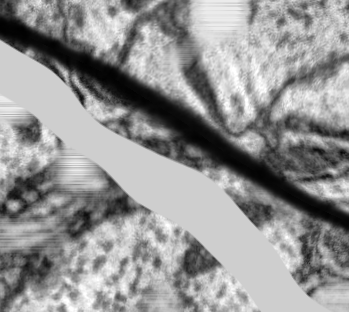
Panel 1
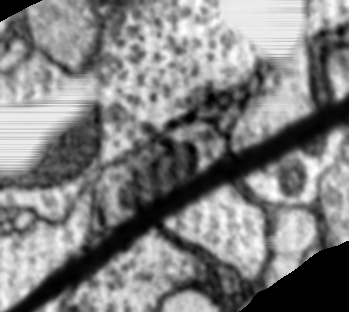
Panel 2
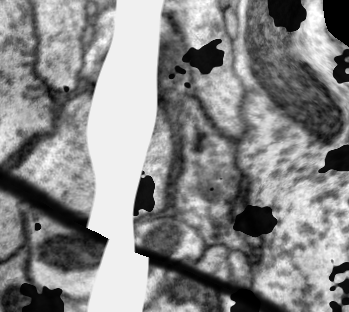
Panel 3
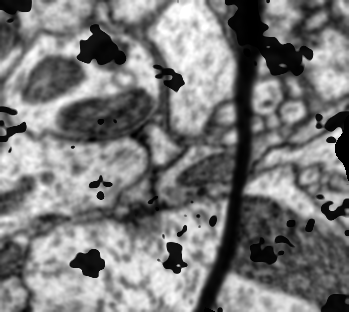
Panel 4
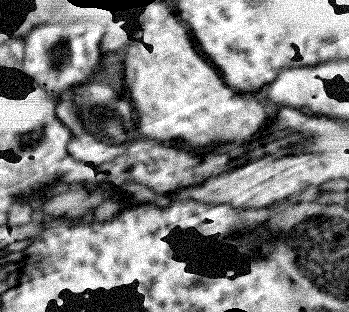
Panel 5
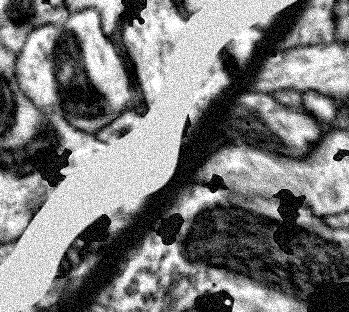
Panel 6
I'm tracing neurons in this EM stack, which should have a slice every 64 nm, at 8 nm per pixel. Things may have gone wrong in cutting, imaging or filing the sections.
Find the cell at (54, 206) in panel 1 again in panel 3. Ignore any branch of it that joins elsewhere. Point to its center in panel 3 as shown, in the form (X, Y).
(240, 266)

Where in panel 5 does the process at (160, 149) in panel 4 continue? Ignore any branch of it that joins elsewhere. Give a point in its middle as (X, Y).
(104, 130)

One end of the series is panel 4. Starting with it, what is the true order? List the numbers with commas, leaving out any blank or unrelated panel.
4, 2, 6, 3, 5, 1

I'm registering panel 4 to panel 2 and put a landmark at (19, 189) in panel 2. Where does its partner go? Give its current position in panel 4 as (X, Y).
(293, 208)

